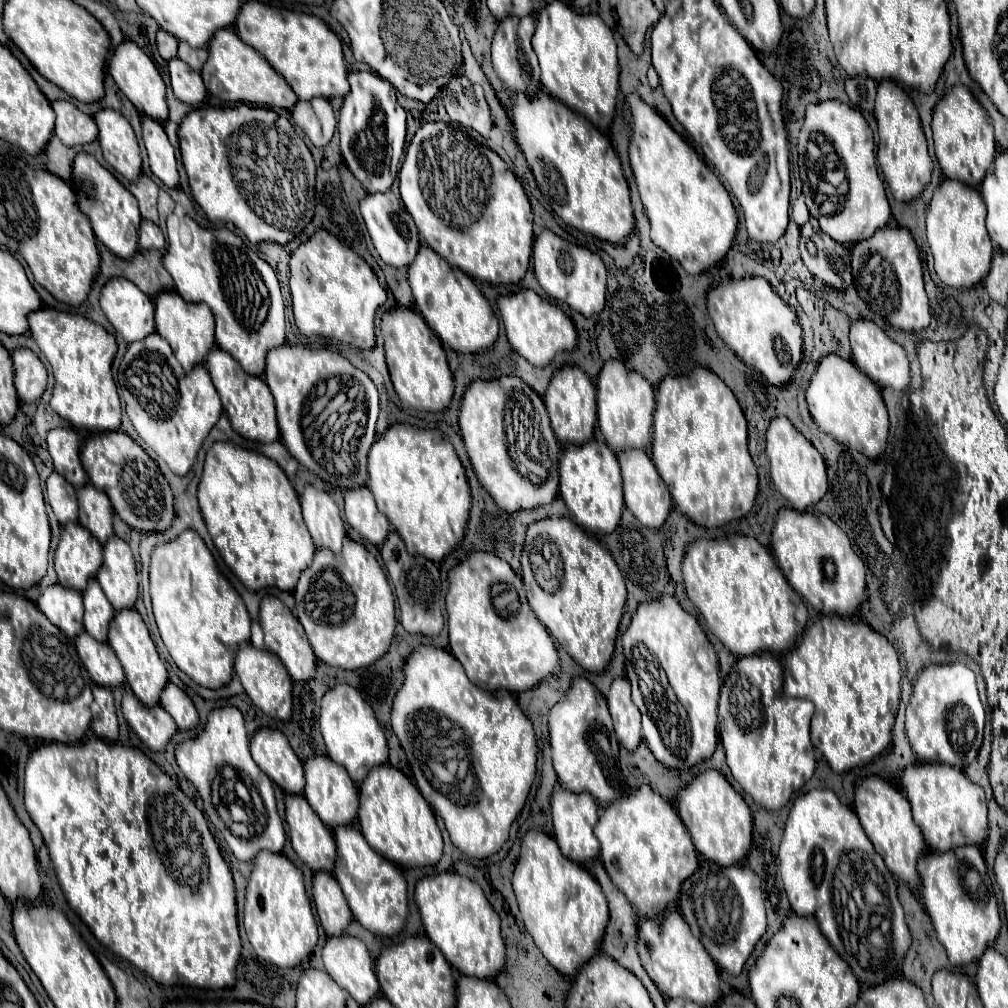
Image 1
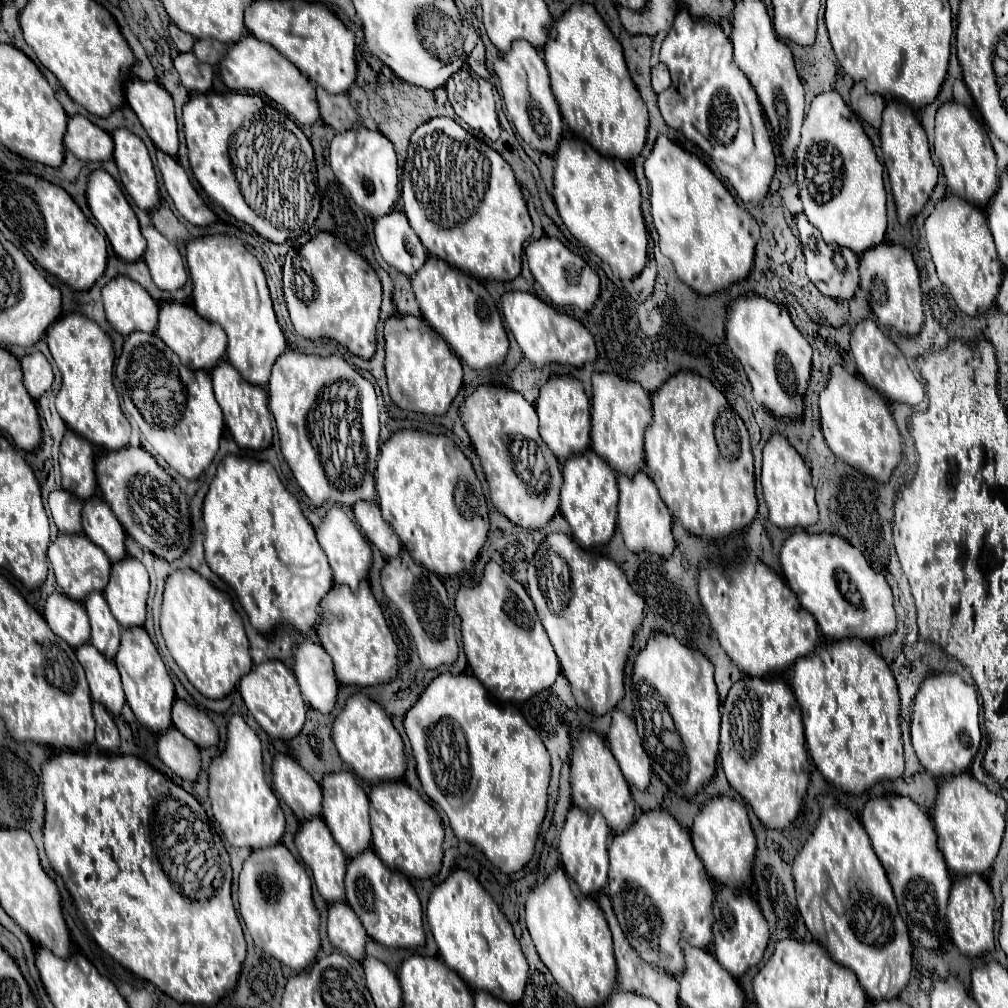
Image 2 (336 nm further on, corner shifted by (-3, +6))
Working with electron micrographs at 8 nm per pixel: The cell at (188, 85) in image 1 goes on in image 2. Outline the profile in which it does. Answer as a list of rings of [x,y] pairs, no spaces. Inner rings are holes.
[[[180,53],[174,59],[174,67],[180,75],[182,85],[192,93],[206,93],[212,87],[214,71],[208,63],[196,59],[194,53]]]

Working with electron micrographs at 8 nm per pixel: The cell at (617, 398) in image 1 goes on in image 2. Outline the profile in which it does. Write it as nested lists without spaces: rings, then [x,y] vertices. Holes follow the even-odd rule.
[[[616,373],[592,375],[592,451],[598,453],[616,473],[634,477],[644,461],[644,431],[652,421],[652,403],[634,381],[624,381]]]

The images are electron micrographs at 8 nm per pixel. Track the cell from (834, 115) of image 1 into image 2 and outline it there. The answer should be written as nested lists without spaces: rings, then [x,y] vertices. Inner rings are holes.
[[[826,91],[814,97],[810,103],[808,115],[802,123],[802,141],[796,149],[796,173],[804,171],[804,159],[806,159],[806,173],[812,173],[812,183],[804,183],[804,179],[810,179],[808,175],[798,175],[798,187],[800,187],[800,199],[804,203],[804,213],[808,221],[822,233],[822,239],[826,243],[838,243],[842,247],[852,249],[856,255],[862,255],[864,251],[880,245],[884,241],[886,233],[886,191],[882,183],[882,165],[874,153],[874,145],[864,133],[858,119],[850,113],[846,103],[836,91]],[[814,145],[814,149],[810,149]],[[818,145],[830,145],[834,147],[842,161],[838,161],[838,155],[832,155],[830,149],[818,149]],[[810,149],[810,157],[806,157],[806,151]],[[832,173],[842,173],[842,187],[840,191],[832,189],[834,195],[826,203],[818,203],[826,199],[826,191],[816,189],[818,185],[826,185],[832,181]],[[820,175],[820,177],[816,177]]]

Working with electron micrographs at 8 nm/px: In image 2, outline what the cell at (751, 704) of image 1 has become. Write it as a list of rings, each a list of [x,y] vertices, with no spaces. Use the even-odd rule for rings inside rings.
[[[746,677],[732,685],[726,701],[722,703],[720,759],[730,787],[742,795],[766,829],[786,831],[790,825],[794,825],[794,821],[802,815],[802,799],[810,781],[810,761],[806,741],[802,737],[798,701],[794,701],[794,693],[784,679]]]

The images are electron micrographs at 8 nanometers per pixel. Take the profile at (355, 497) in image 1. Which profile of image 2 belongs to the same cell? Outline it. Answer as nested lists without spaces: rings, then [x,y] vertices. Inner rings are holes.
[[[358,501],[352,509],[354,509],[356,523],[362,529],[362,533],[366,535],[366,539],[374,547],[378,547],[384,557],[396,557],[400,553],[402,545],[400,545],[394,529],[390,529],[390,525],[386,525],[386,521],[382,521],[378,503],[376,501]]]

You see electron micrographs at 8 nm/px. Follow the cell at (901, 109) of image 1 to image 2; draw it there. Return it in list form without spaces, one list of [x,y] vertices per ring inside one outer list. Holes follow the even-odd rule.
[[[894,99],[888,101],[884,109],[884,121],[880,127],[880,141],[882,141],[882,153],[884,153],[884,165],[888,169],[888,179],[896,203],[896,213],[898,221],[906,223],[914,215],[918,215],[926,201],[932,195],[932,189],[938,179],[938,169],[934,167],[930,149],[928,149],[928,139],[926,131],[914,117],[912,109],[904,103],[898,103]]]

